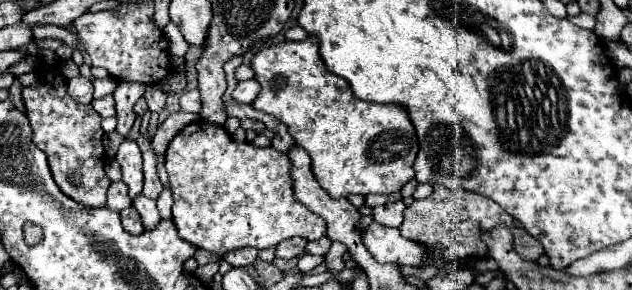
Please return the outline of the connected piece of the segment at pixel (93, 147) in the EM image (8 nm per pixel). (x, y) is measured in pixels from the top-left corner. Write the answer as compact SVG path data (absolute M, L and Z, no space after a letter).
M40 64L36 74L40 74L38 88L24 88L22 100L26 106L26 116L32 126L32 142L48 156L48 166L60 190L74 198L76 202L102 208L106 204L106 190L111 181L104 172L104 148L102 136L104 130L100 126L102 118L94 112L92 106L84 106L74 102L66 92L66 78L62 76L60 64Z

